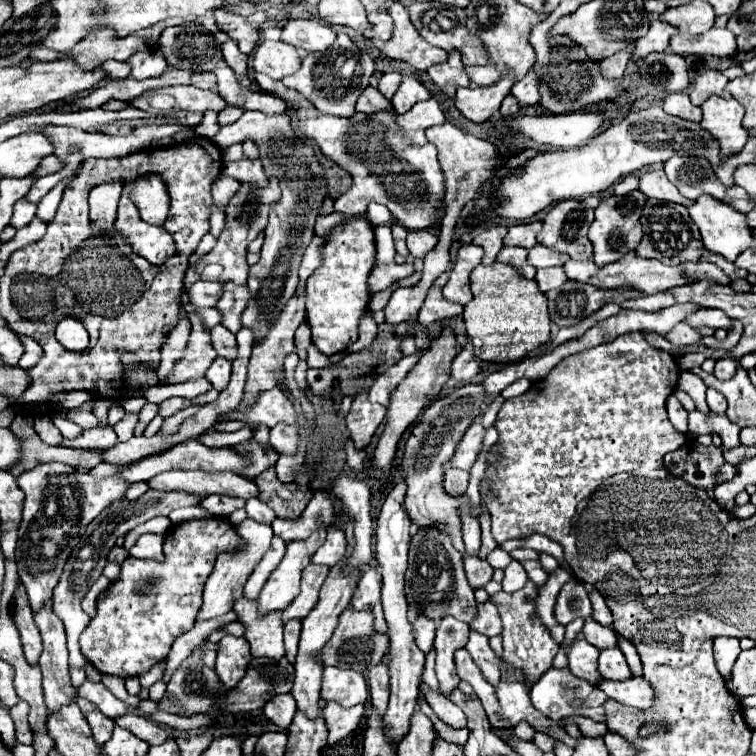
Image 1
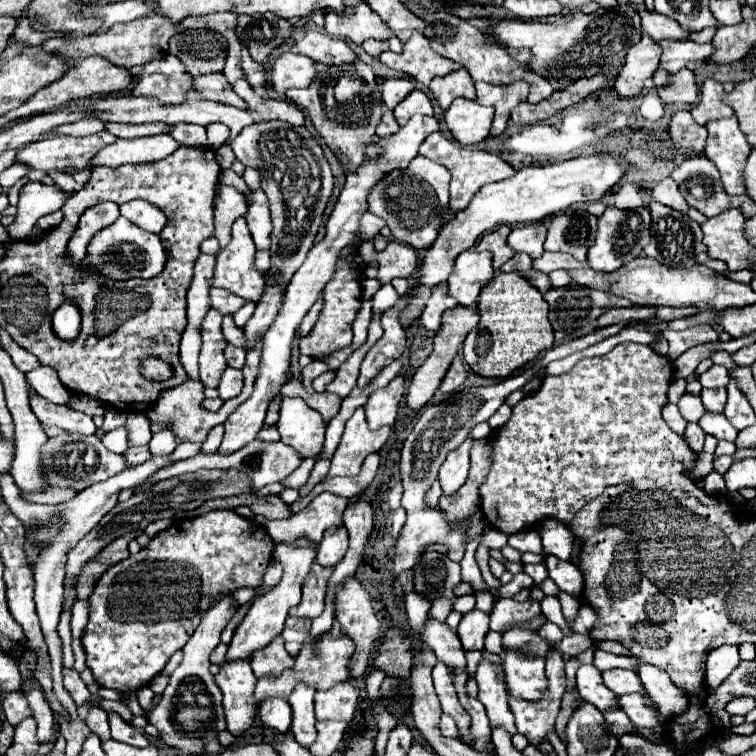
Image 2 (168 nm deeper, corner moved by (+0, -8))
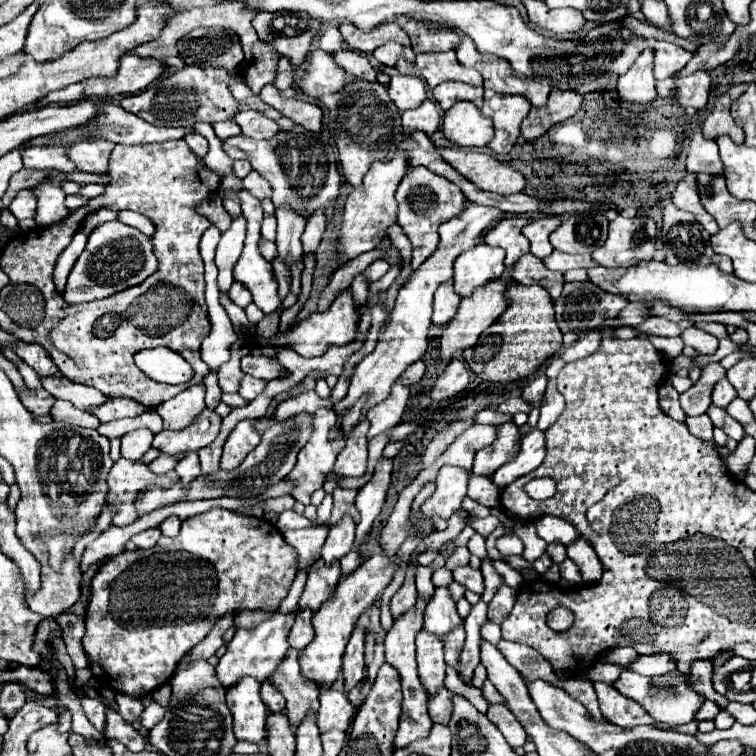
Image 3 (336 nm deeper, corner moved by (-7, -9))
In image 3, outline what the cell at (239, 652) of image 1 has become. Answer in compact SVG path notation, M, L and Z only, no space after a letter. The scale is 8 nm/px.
M244 678L236 686L228 688L226 704L234 718L234 736L238 740L258 744L266 738L266 714L268 708L260 698L260 682Z

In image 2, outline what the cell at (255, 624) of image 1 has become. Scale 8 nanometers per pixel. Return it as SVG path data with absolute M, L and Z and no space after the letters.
M277 635L267 647L255 651L249 659L257 679L263 675L279 675L287 665L291 665L291 661L293 657L285 651L281 635Z

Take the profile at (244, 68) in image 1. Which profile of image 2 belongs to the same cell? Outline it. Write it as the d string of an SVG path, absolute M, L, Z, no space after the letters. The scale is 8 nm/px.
M243 47L243 51L241 51L241 69L243 69L245 79L249 81L249 85L251 85L253 89L261 89L261 87L265 87L265 83L267 83L265 67L259 65L259 63L255 63L245 47Z

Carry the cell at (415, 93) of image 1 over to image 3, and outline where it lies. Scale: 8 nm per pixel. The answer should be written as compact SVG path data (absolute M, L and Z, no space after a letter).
M424 100L418 108L406 110L402 114L402 126L404 126L406 136L410 136L416 130L422 130L424 134L430 136L436 132L438 124L440 124L440 112L438 112L436 104L430 100Z

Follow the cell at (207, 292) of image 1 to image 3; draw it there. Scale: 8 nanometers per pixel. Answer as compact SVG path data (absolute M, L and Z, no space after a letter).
M234 280L234 284L232 284L228 296L230 296L232 302L238 304L240 308L246 308L246 306L252 302L252 294L250 294L250 290L248 290L246 286L242 286L240 282L236 282L236 280Z

